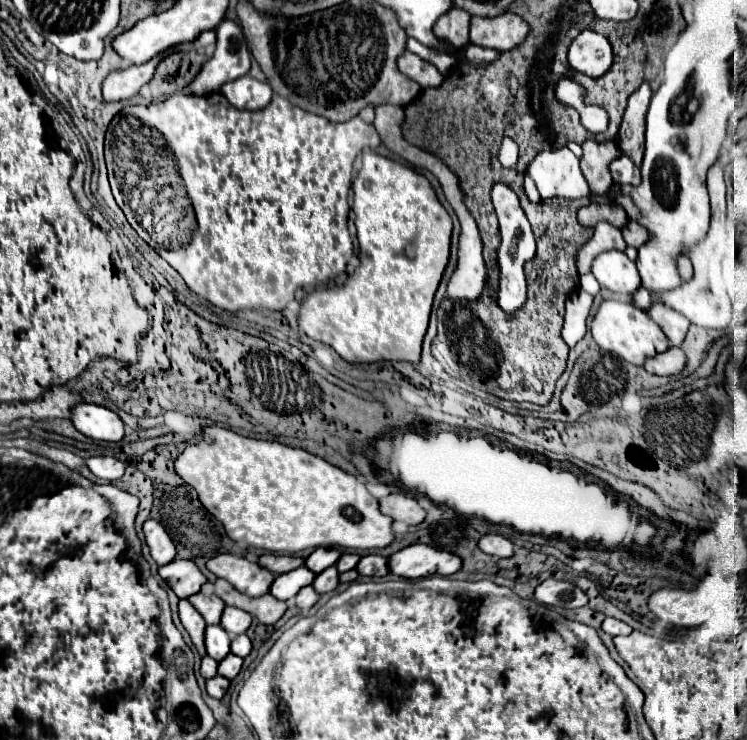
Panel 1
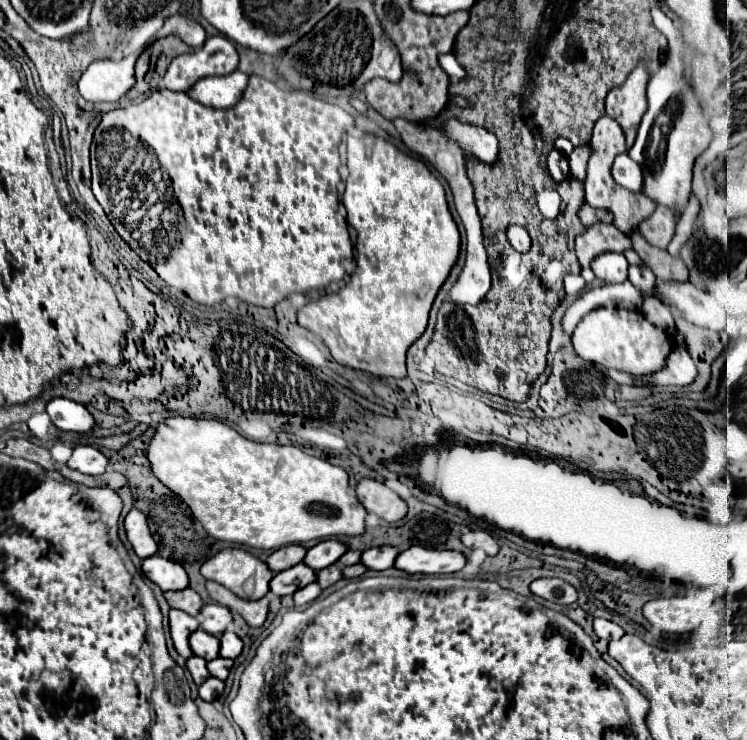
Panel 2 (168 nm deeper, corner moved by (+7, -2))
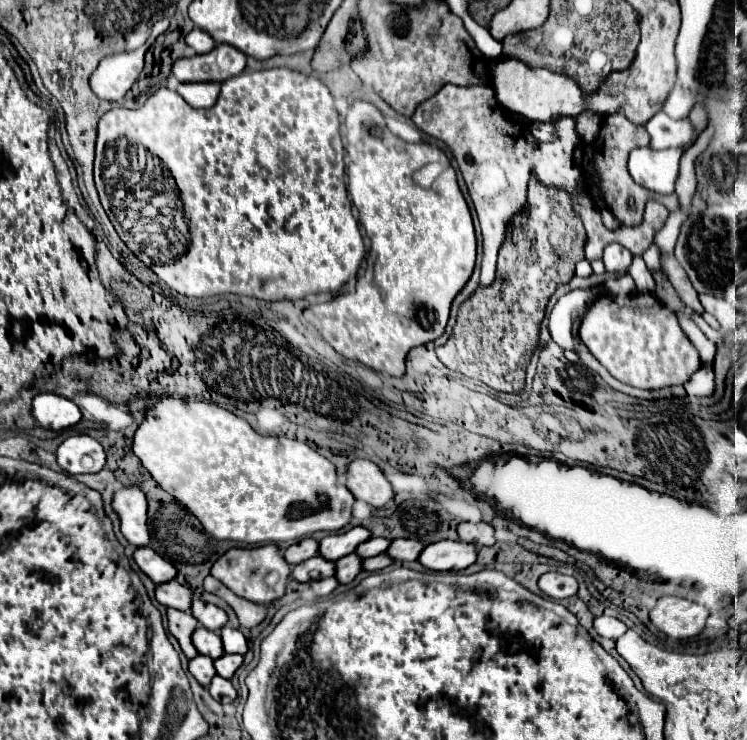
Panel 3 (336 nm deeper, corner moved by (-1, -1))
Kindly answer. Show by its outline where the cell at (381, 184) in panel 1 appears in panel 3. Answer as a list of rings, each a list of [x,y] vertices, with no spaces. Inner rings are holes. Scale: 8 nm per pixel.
[[[353,102],[353,106],[349,108],[347,112],[347,118],[345,118],[345,126],[347,126],[347,152],[349,152],[349,158],[351,158],[351,164],[349,164],[349,192],[351,192],[351,200],[353,204],[357,206],[359,210],[359,218],[361,218],[361,226],[365,228],[365,234],[367,238],[371,240],[371,248],[369,248],[369,258],[367,258],[367,270],[365,270],[365,276],[361,280],[357,280],[357,286],[355,286],[355,292],[349,292],[347,296],[337,296],[333,298],[331,302],[325,302],[325,304],[315,304],[315,306],[309,306],[305,310],[305,318],[323,334],[323,338],[345,358],[349,360],[357,360],[377,372],[389,372],[393,376],[403,376],[405,374],[405,358],[409,354],[411,348],[415,346],[421,346],[421,344],[427,344],[435,338],[439,338],[445,330],[445,324],[447,324],[447,318],[449,318],[449,308],[451,308],[451,302],[453,298],[457,296],[457,292],[465,286],[465,282],[469,280],[471,272],[473,272],[473,266],[475,266],[475,230],[473,230],[473,222],[471,222],[471,214],[469,214],[469,208],[467,208],[467,202],[457,186],[457,176],[455,176],[455,170],[451,168],[449,164],[449,158],[435,146],[431,144],[425,144],[425,142],[417,142],[417,144],[409,144],[409,142],[403,142],[399,140],[397,136],[393,136],[385,124],[385,118],[383,114],[369,102]],[[429,162],[437,162],[443,166],[443,172],[433,180],[431,186],[421,186],[413,180],[413,174],[419,172],[425,164]]]

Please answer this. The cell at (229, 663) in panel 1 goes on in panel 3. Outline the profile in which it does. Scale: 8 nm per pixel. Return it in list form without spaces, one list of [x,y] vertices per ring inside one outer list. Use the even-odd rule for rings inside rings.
[[[225,654],[225,656],[215,660],[217,674],[223,676],[223,678],[231,678],[237,672],[237,668],[241,666],[241,662],[243,662],[241,654]]]

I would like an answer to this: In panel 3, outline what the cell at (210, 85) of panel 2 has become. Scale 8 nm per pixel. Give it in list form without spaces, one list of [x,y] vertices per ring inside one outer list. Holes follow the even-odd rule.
[[[197,82],[197,84],[179,84],[177,92],[185,98],[185,102],[189,102],[193,108],[211,108],[215,106],[219,92],[221,92],[221,84],[217,82]]]

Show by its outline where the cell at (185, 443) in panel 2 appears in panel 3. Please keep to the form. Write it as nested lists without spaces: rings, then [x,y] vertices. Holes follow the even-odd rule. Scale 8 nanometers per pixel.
[[[163,398],[155,408],[147,410],[145,422],[139,426],[133,438],[133,452],[141,458],[143,466],[151,472],[155,482],[167,490],[171,496],[175,496],[179,502],[183,502],[203,524],[205,533],[217,540],[235,540],[235,542],[245,542],[245,544],[277,544],[277,542],[287,542],[295,538],[305,538],[311,536],[313,532],[337,532],[345,528],[351,522],[351,512],[355,498],[349,492],[347,486],[343,486],[337,480],[337,468],[333,462],[329,462],[325,456],[317,454],[313,448],[309,448],[303,442],[289,440],[289,438],[271,438],[271,436],[261,436],[257,434],[247,420],[231,414],[229,410],[223,410],[219,406],[207,404],[207,402],[187,402],[187,400],[175,400],[175,398]]]

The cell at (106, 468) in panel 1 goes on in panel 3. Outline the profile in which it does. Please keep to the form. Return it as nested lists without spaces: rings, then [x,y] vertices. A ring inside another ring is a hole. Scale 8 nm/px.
[[[79,434],[57,448],[57,462],[67,474],[93,474],[105,468],[107,454],[95,438]]]

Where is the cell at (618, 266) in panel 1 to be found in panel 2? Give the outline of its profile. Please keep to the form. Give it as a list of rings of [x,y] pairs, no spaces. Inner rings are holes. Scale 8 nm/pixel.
[[[603,253],[591,263],[597,279],[605,283],[621,283],[627,279],[627,259],[621,253]]]

